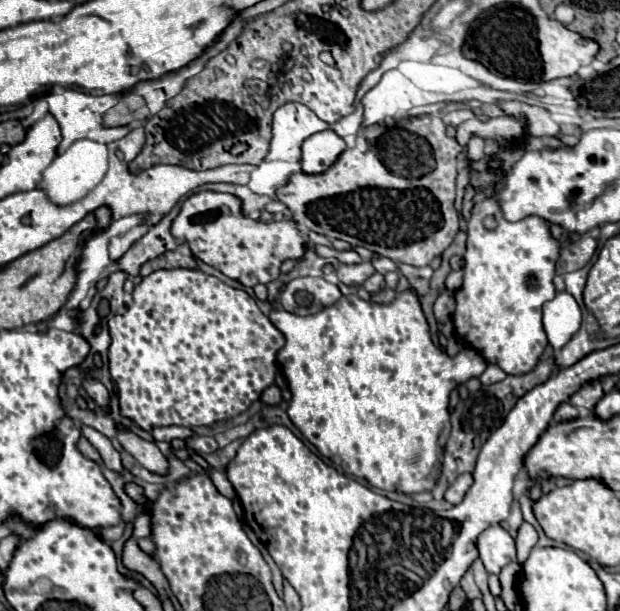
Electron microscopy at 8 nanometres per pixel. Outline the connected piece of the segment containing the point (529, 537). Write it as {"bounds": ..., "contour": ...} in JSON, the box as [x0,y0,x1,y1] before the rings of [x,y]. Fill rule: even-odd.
{"bounds":[516,522,538,564],"contour":[[[522,522],[522,526],[518,528],[518,536],[516,536],[516,548],[518,548],[518,562],[520,564],[528,558],[530,550],[536,544],[538,544],[538,532],[536,532],[536,528],[532,524],[528,524],[528,522]]]}

